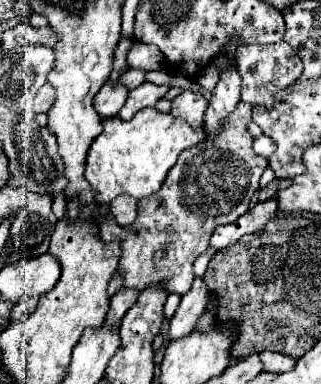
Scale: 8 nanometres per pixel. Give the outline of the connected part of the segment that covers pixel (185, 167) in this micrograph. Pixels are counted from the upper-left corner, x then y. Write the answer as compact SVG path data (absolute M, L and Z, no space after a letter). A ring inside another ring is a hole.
M239 101L235 107L235 113L223 121L223 133L215 137L215 141L203 141L179 155L179 161L175 169L167 175L167 181L163 183L163 189L155 193L155 197L147 197L147 201L137 203L137 219L133 225L121 227L111 215L99 217L99 237L103 241L121 241L121 261L119 271L125 277L125 287L135 287L137 291L143 291L151 283L161 283L169 293L185 295L191 289L191 283L195 279L193 275L193 261L209 247L209 239L217 225L227 225L237 221L243 213L247 213L251 197L259 189L259 177L267 167L267 159L253 153L253 137L247 131L247 125L251 123L251 105Z

